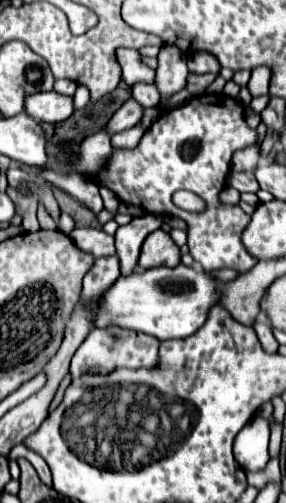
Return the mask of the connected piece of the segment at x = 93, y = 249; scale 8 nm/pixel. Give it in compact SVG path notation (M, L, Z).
M76 228L70 238L80 250L90 252L94 258L98 256L112 256L114 250L114 236L106 234L104 230L80 230Z

